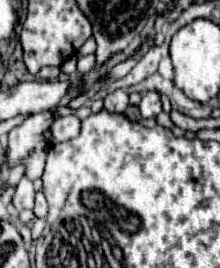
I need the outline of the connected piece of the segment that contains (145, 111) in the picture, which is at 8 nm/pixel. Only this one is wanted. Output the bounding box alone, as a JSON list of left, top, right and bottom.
[140,92,162,118]

